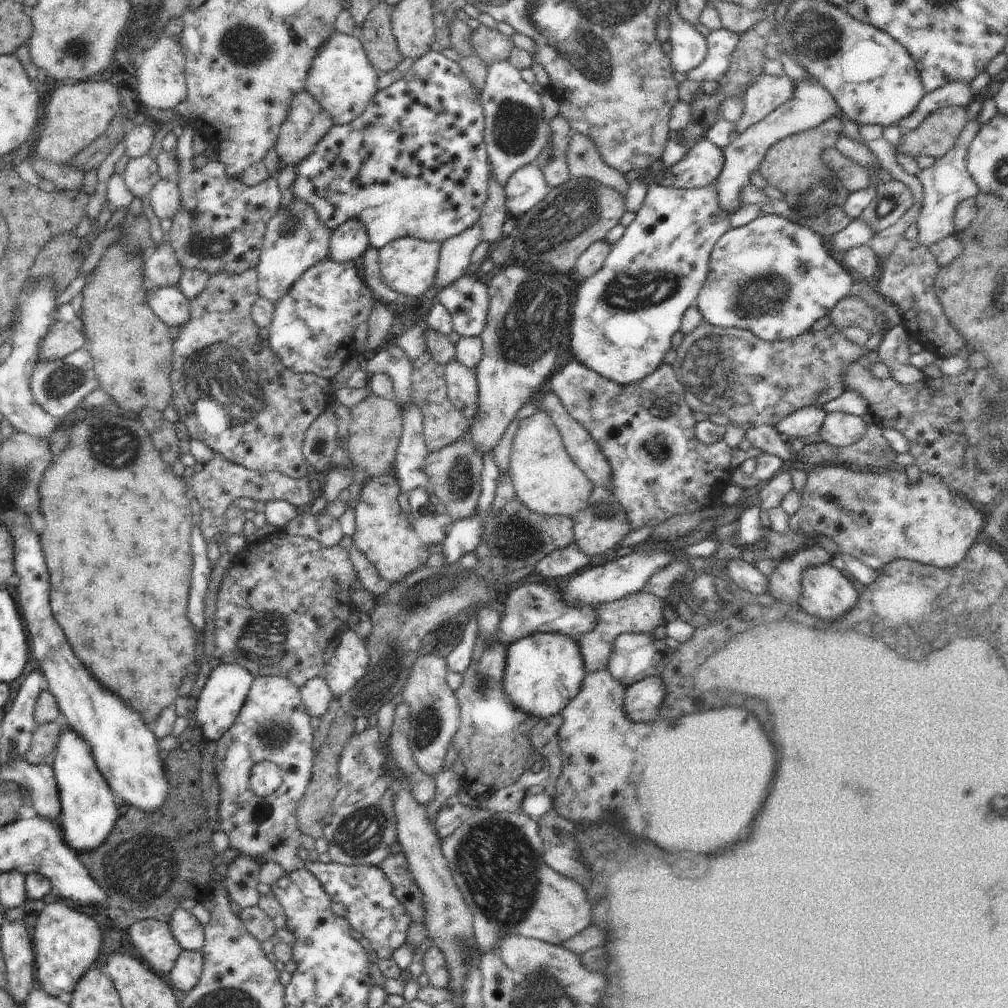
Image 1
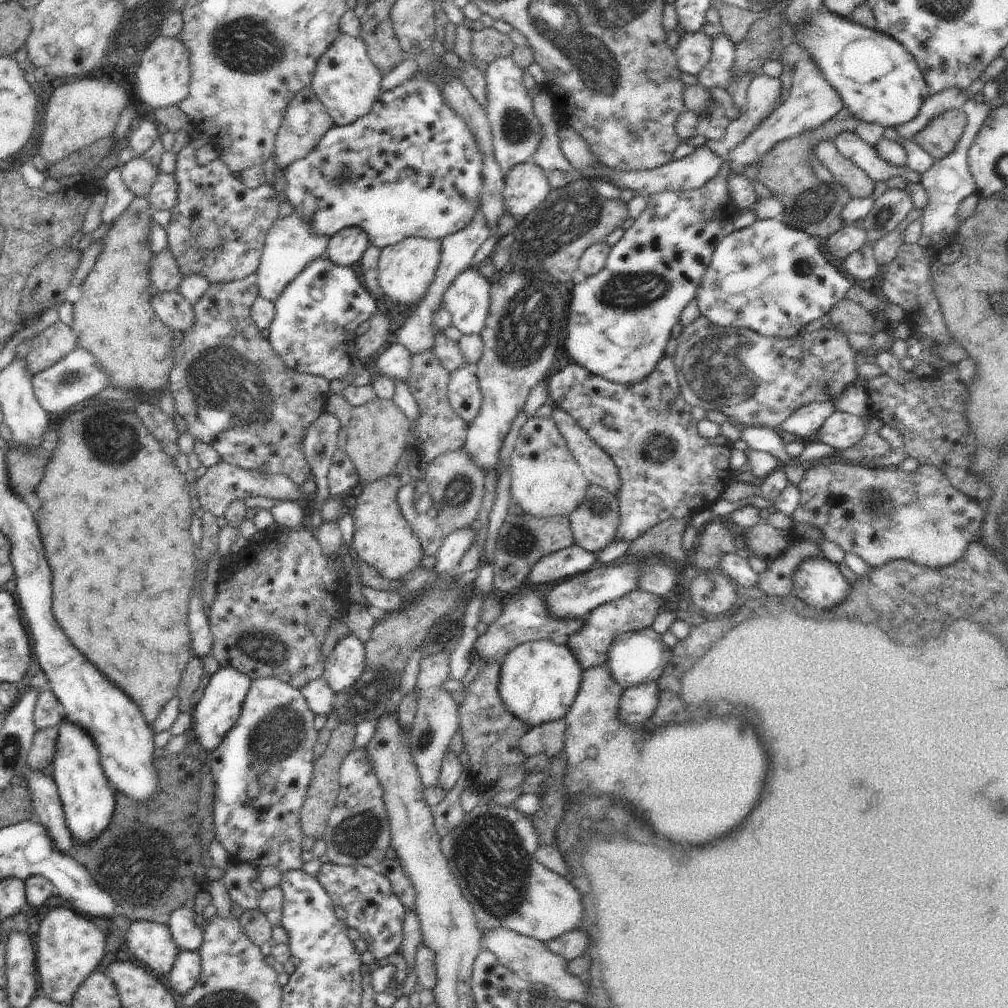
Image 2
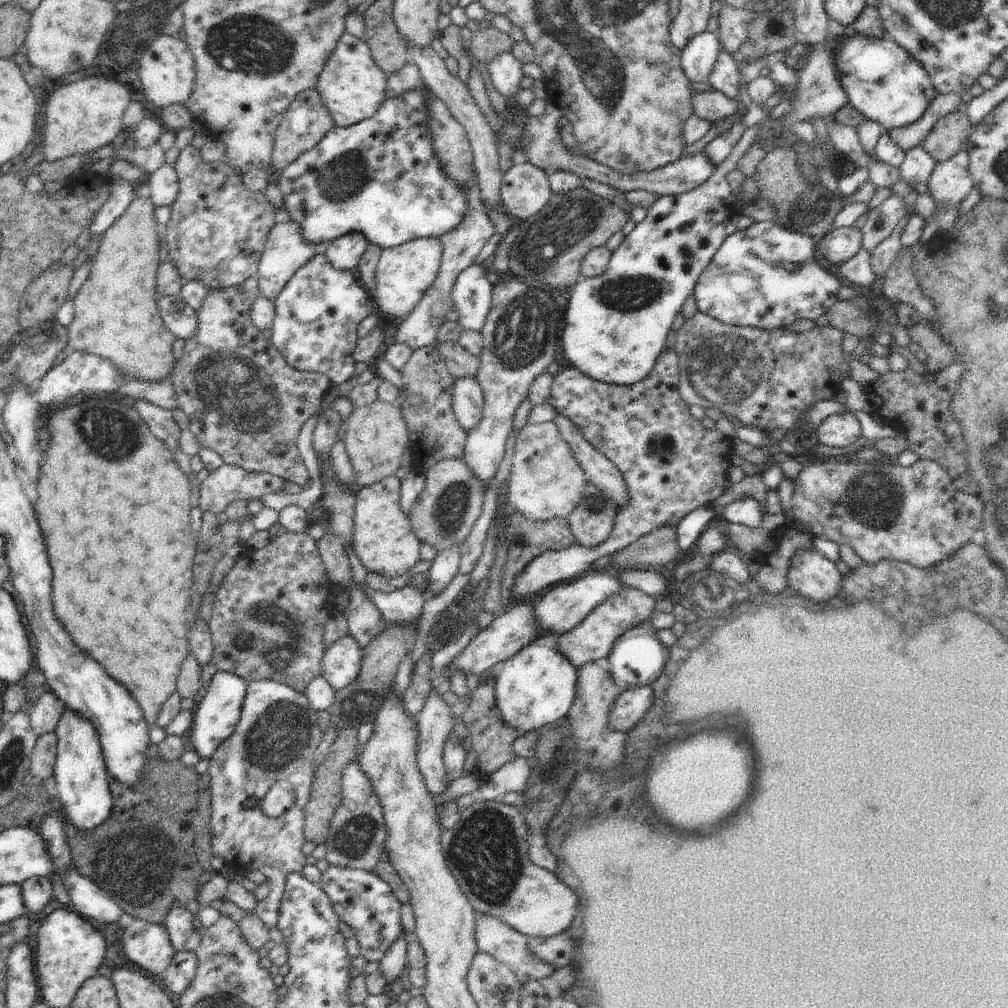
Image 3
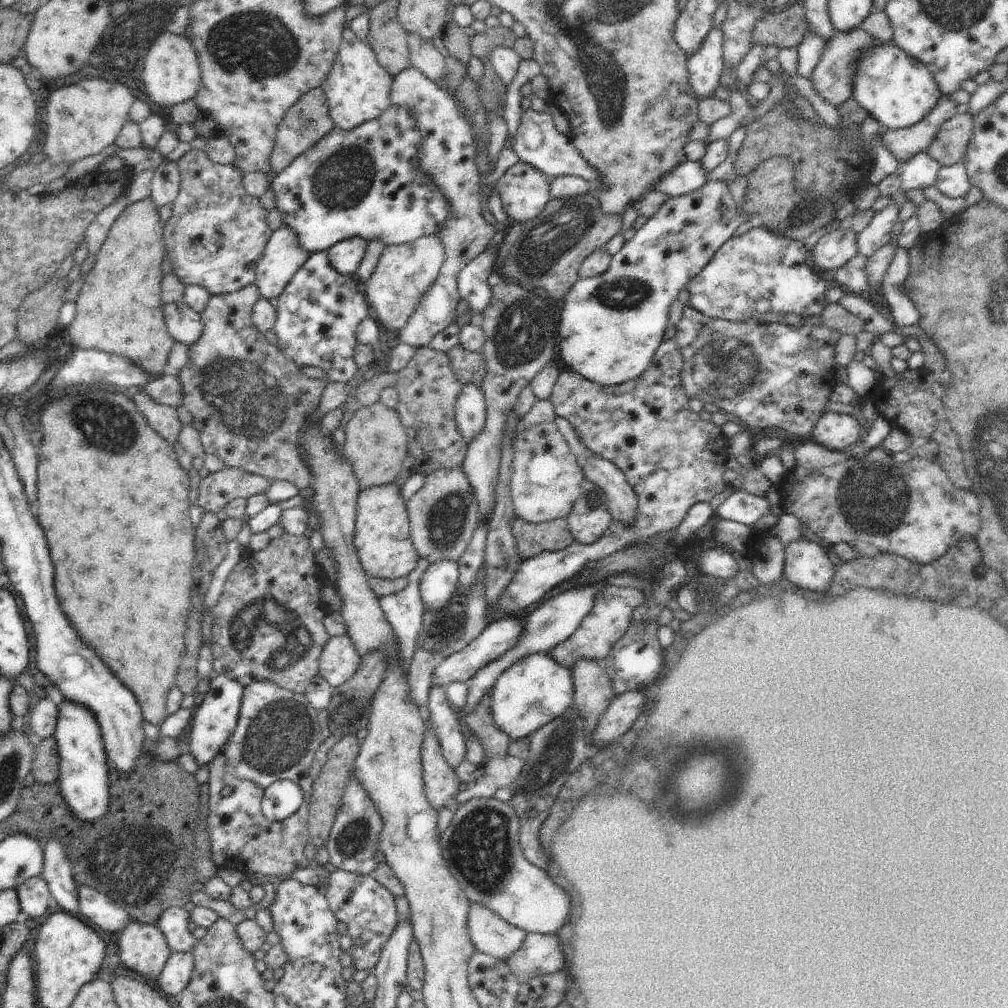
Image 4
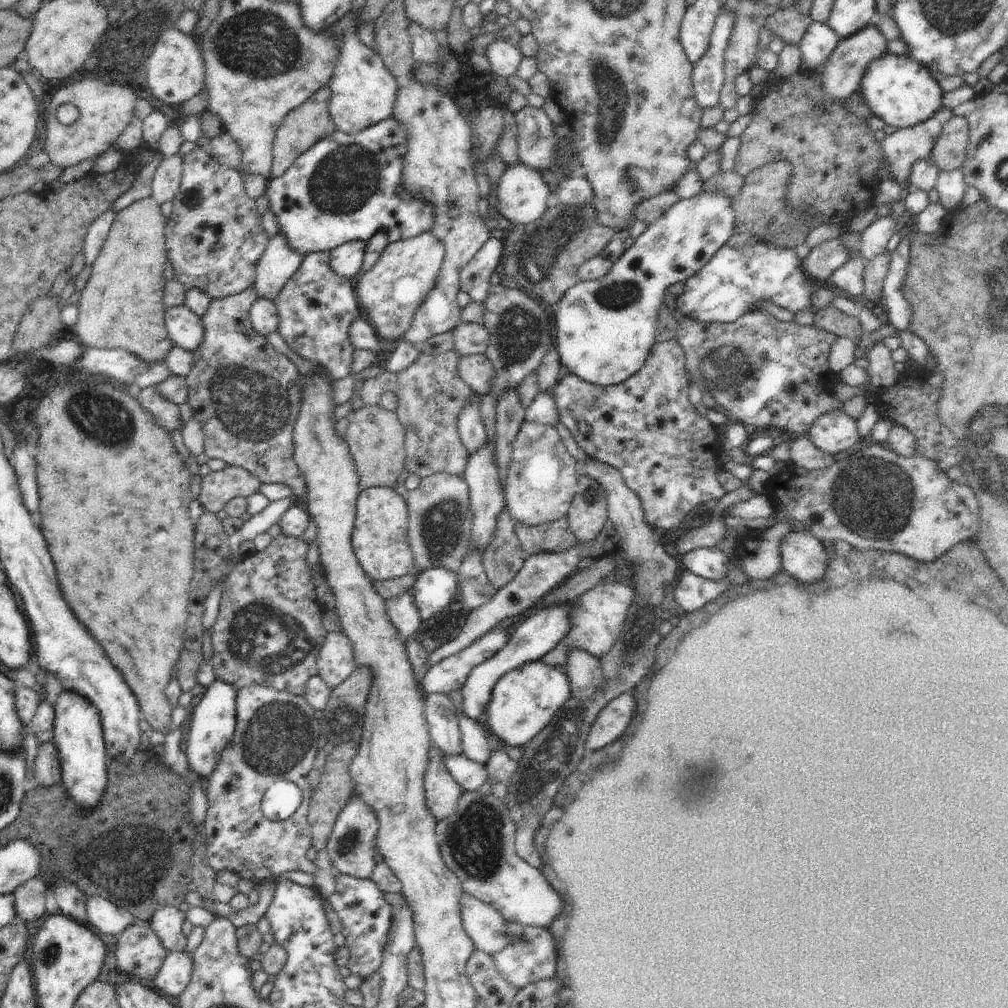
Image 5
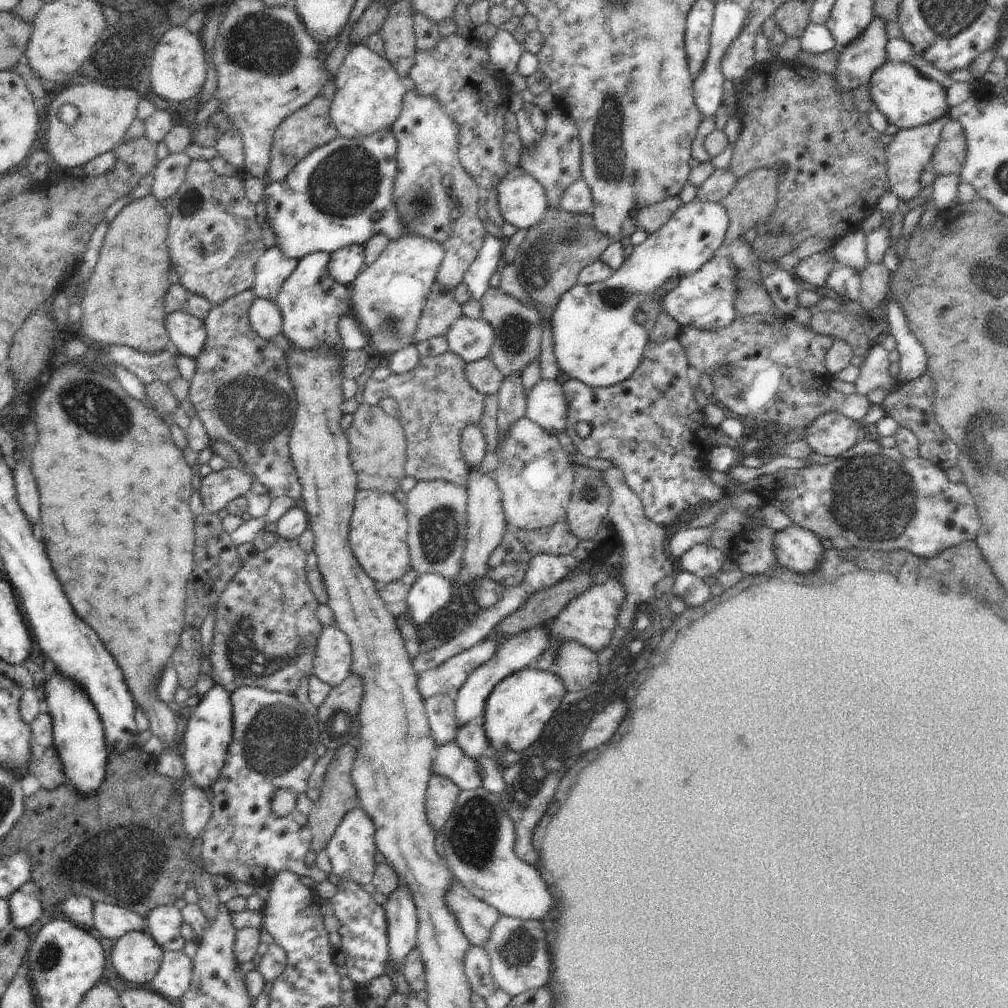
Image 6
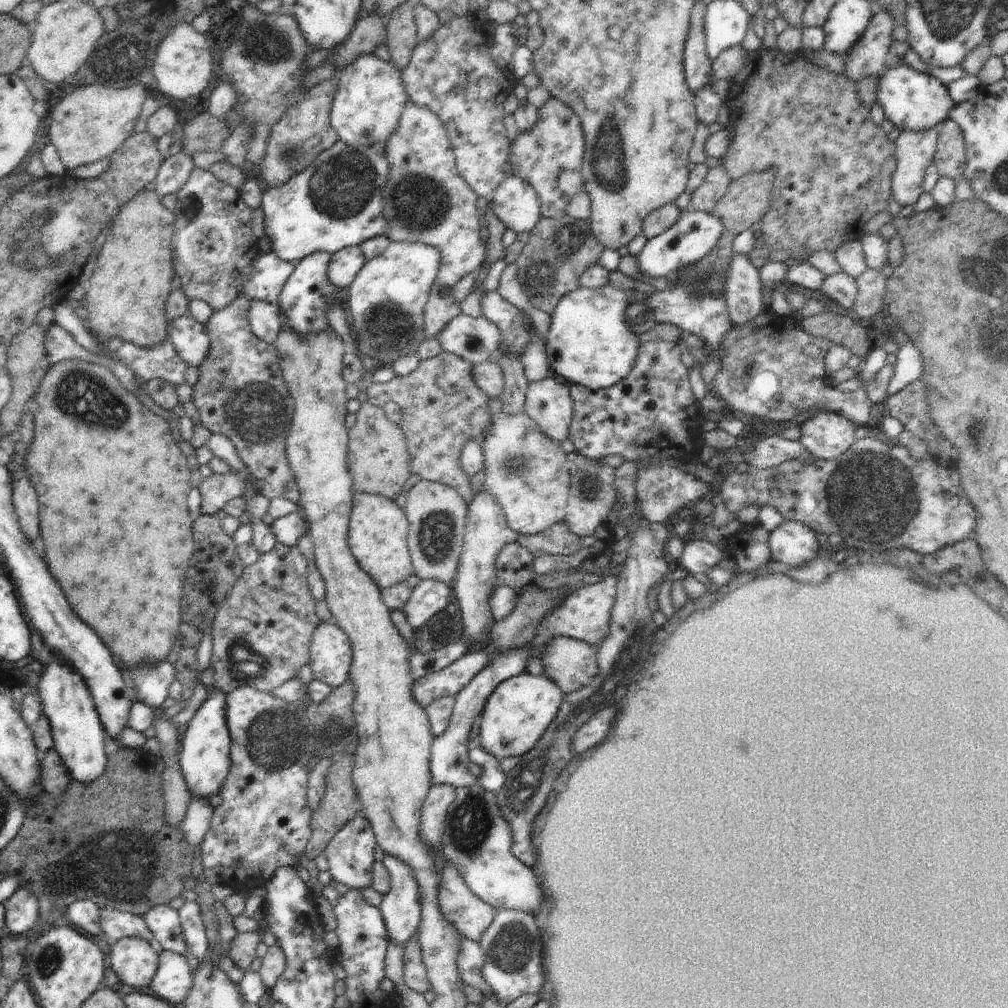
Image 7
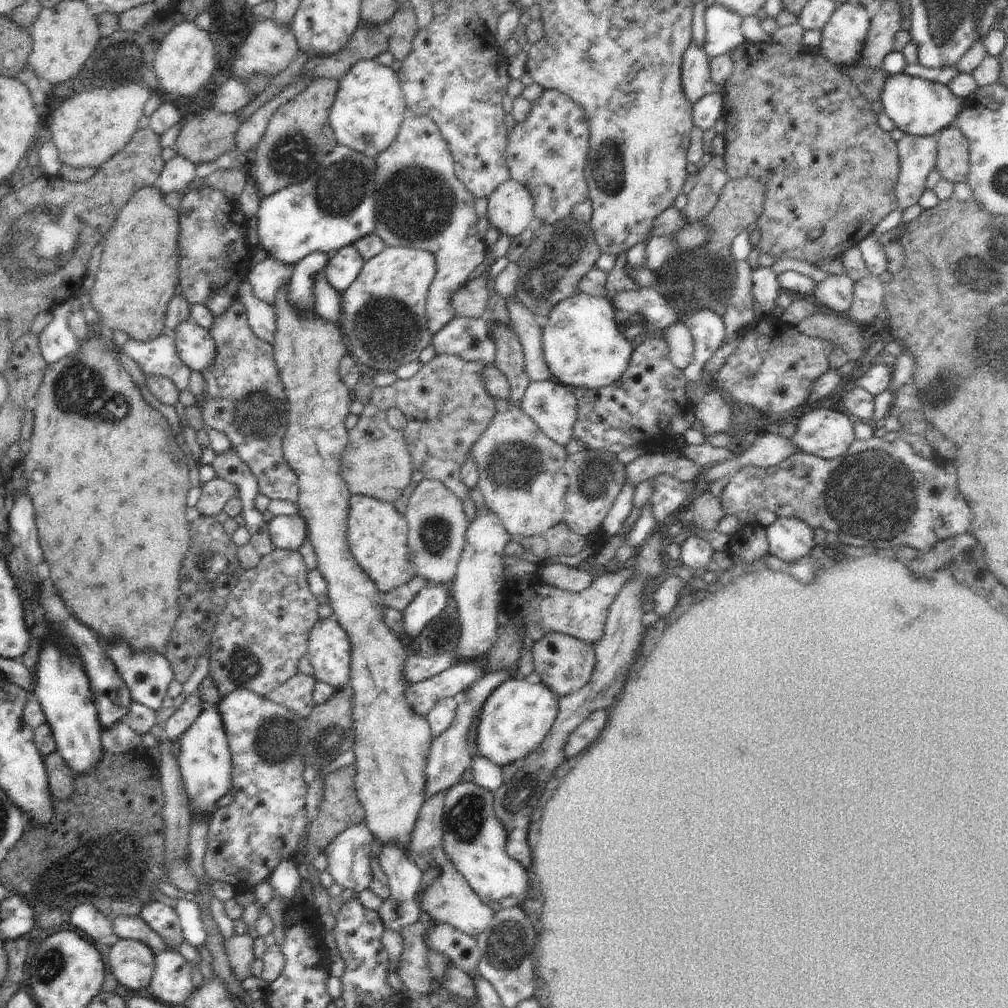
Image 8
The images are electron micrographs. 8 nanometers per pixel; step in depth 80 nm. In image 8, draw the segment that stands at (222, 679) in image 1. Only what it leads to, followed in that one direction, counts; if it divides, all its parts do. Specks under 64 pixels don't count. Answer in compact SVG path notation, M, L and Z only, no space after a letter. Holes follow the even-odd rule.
M218 704L208 706L198 714L194 724L186 730L186 734L180 740L180 754L177 758L184 789L190 798L190 813L196 818L210 818L217 810L216 802L230 793L233 770L228 736Z

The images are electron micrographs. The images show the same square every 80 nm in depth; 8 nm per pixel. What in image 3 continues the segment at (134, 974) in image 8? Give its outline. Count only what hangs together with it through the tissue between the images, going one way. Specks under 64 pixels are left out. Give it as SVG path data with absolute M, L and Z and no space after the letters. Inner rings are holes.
M126 920L122 936L124 956L155 979L162 976L176 954L166 927L143 920Z

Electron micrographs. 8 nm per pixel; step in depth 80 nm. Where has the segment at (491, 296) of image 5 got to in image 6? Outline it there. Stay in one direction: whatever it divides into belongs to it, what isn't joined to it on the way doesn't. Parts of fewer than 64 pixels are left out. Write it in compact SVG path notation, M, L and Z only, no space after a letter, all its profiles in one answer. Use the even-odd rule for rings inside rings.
M489 287L485 295L479 300L481 304L481 317L492 325L495 330L494 344L489 352L489 358L494 361L496 368L504 377L512 373L520 373L528 366L528 363L541 354L541 334L543 328L540 315L551 319L553 310L544 310L540 304L534 307L524 305L513 295L507 295L498 287Z

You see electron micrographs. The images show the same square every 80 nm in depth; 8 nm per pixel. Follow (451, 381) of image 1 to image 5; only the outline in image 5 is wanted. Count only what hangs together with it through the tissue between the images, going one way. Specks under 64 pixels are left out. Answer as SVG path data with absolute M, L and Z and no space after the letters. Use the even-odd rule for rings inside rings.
M474 394L459 416L459 437L469 456L477 453L487 443L484 424L480 419L481 398Z

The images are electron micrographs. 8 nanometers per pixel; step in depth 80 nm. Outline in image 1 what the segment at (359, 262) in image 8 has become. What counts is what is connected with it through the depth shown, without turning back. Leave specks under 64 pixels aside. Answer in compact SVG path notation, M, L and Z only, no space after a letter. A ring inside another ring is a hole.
M350 218L332 232L329 259L335 262L358 262L368 250L369 236L360 220Z

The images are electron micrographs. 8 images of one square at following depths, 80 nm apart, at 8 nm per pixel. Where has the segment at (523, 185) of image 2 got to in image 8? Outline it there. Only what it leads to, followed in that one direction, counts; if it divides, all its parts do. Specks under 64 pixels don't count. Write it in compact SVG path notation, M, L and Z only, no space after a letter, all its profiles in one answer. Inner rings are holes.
M512 178L500 184L488 199L487 220L501 236L519 236L535 220L530 190Z

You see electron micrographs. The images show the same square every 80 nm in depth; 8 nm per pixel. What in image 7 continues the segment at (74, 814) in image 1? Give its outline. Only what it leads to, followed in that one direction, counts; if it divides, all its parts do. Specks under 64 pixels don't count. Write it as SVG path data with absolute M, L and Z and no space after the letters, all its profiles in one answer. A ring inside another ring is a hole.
M48 653L45 659L48 662L43 664L35 693L41 700L43 714L51 725L53 748L62 758L71 779L82 784L92 784L104 774L108 766L108 758L104 752L106 746L104 726L100 721L90 690L84 684L84 678L81 678L70 664L58 658L58 654Z

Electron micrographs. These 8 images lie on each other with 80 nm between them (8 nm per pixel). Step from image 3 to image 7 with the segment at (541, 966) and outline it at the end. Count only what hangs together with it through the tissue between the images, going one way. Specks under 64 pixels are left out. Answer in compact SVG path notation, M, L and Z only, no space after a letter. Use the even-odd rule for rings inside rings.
M448 864L438 886L438 906L448 922L468 940L480 942L498 910L483 902L466 886L464 878Z

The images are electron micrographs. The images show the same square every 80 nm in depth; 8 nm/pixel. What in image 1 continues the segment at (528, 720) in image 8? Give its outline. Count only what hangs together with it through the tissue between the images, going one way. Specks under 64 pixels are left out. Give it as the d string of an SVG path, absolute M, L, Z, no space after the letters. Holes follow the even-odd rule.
M534 632L508 647L504 692L518 710L546 719L560 714L572 702L586 675L584 658L577 640L558 632Z

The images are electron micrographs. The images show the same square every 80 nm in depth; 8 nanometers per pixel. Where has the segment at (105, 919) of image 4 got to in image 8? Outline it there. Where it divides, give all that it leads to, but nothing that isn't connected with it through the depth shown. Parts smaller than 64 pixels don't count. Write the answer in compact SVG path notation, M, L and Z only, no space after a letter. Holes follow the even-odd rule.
M116 916L111 918L112 930L119 939L135 939L144 942L150 949L154 948L156 952L171 949L164 944L164 940L140 918L137 916Z

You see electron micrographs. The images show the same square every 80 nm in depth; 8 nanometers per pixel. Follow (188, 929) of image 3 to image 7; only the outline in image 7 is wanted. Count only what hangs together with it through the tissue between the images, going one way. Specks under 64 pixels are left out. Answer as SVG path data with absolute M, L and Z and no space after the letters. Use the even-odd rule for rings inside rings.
M158 905L143 915L148 929L164 951L185 955L189 950L184 939L182 924L177 910L169 905Z

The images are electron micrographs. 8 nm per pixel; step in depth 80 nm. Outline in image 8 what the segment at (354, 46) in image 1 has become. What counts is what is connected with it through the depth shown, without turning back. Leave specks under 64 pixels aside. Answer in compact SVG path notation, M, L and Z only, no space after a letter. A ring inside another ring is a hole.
M375 59L360 60L339 81L329 124L339 145L375 158L396 139L406 109L396 67L384 66Z

